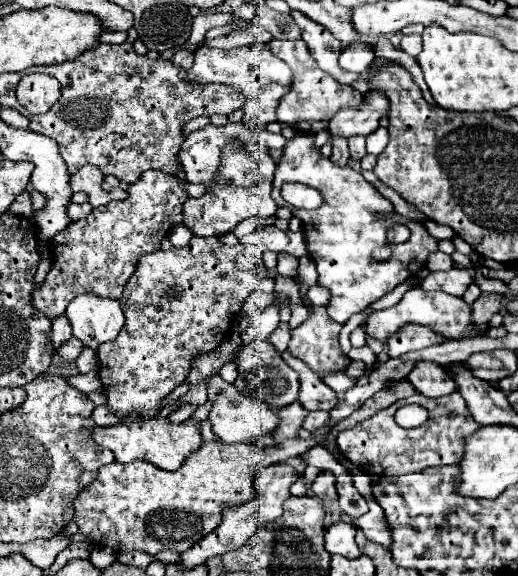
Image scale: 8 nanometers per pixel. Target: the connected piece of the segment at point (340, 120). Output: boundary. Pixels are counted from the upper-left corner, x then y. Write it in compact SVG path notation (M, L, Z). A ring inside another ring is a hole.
M368 92L368 102L362 102L358 108L352 110L340 110L340 114L336 114L328 122L330 138L368 136L378 128L378 120L386 114L386 110L388 110L386 96L380 92Z

